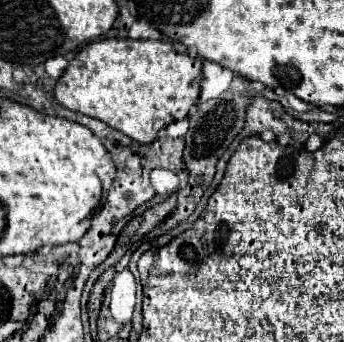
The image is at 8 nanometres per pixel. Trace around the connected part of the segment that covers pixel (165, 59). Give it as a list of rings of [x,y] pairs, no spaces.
[[[112,38],[84,46],[58,78],[54,98],[80,114],[98,118],[138,144],[150,144],[168,124],[188,116],[200,94],[202,60],[180,54],[170,42]]]

